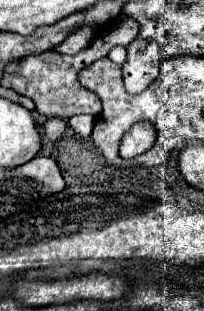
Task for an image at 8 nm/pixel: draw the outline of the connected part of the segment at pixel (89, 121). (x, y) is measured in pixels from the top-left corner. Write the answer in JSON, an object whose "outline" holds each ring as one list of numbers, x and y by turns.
{"outline":[[77,115,77,117,71,117,67,123,75,131,75,135,79,135,79,137,85,139,85,137,91,135,91,129,93,129,95,119,89,117,89,115]]}

